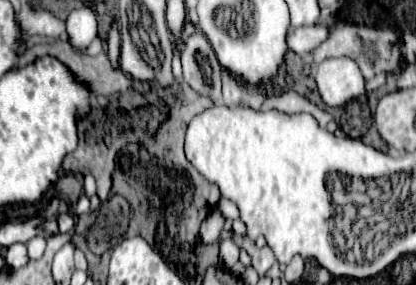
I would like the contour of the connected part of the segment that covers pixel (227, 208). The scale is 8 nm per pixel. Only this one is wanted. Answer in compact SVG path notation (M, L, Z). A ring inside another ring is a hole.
M221 199L219 201L219 211L221 211L221 215L227 219L227 221L233 221L233 219L239 219L239 211L237 211L237 207L231 203L231 201L227 201L227 199Z

